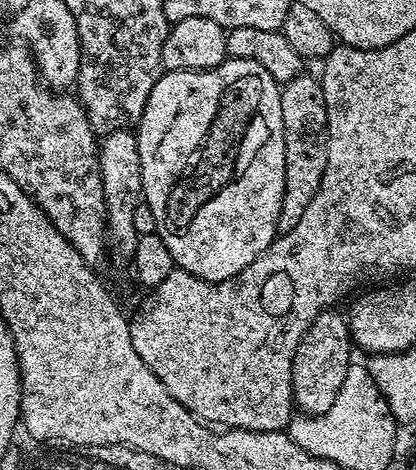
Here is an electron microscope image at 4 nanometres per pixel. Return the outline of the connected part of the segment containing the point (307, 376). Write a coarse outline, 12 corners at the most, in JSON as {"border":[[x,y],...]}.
{"border":[[335,308],[311,321],[293,356],[291,397],[307,416],[333,408],[353,364]]}

